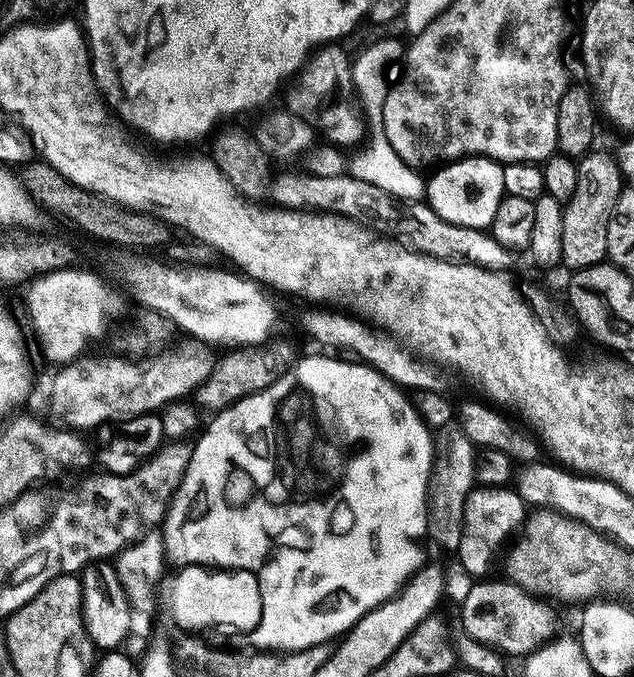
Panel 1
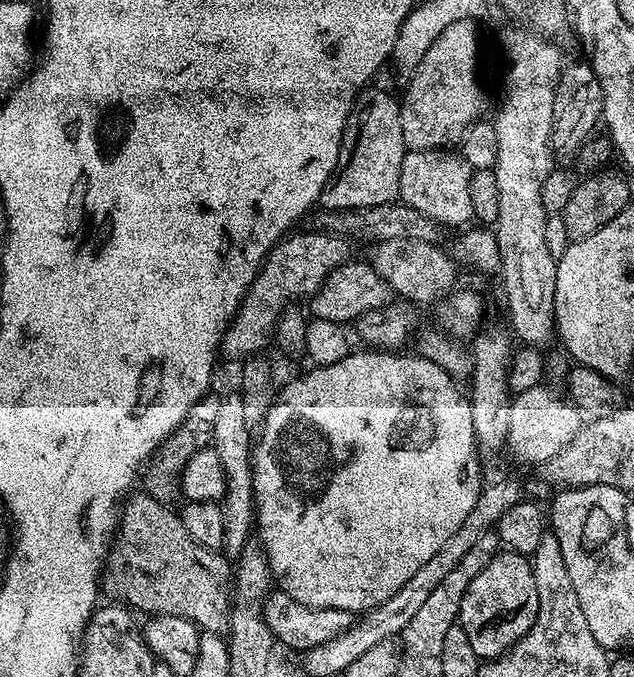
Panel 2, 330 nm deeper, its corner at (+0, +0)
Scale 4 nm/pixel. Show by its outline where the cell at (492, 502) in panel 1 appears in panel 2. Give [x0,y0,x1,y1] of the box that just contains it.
[458,550,538,661]

